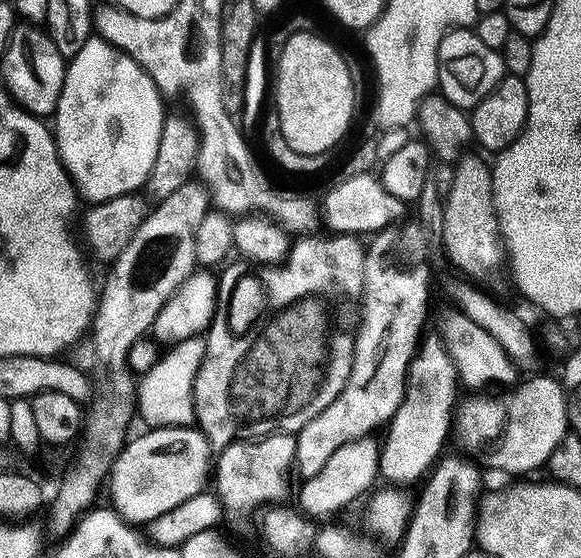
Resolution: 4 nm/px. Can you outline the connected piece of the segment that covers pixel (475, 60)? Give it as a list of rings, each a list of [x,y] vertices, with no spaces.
[[[451,29],[440,42],[439,93],[458,109],[472,112],[508,74],[502,54],[489,49],[473,29]]]

